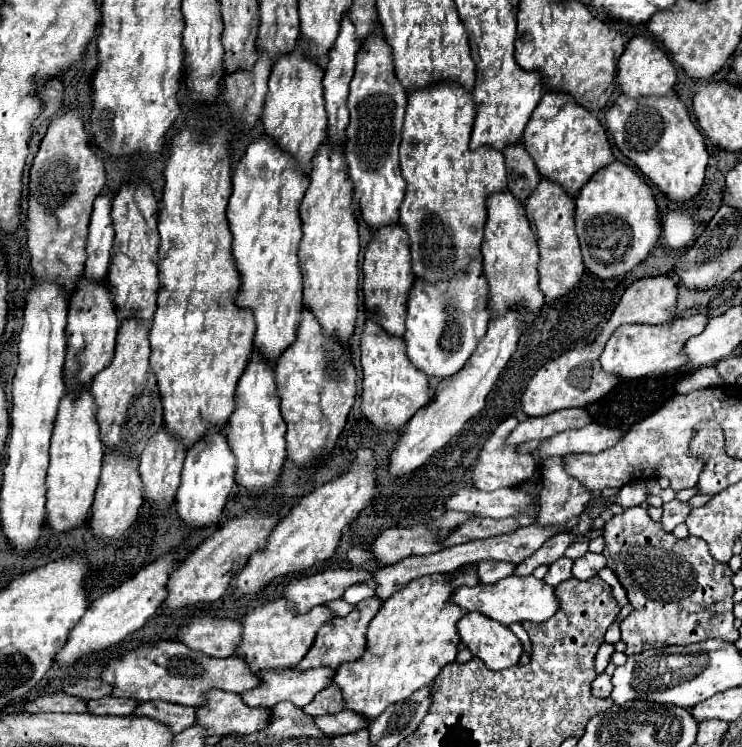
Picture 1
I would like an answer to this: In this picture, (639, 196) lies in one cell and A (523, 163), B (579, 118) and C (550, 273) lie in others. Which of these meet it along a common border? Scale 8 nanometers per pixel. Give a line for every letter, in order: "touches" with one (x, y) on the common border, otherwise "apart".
A: apart
B: touches (593, 176)
C: touches (577, 237)

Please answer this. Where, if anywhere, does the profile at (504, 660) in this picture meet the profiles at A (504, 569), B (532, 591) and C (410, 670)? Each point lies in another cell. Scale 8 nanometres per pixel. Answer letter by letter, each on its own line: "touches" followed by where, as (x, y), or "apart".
A: apart
B: touches (488, 617)
C: touches (457, 628)

